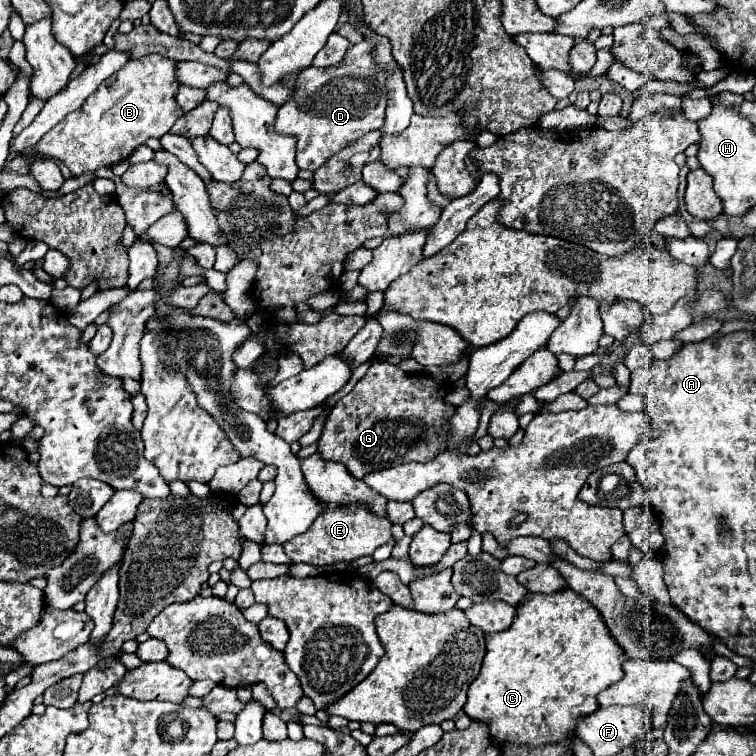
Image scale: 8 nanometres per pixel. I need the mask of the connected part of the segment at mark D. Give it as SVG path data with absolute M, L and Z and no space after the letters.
M363 40L347 50L347 56L341 64L327 68L309 66L307 70L299 72L299 78L295 82L295 96L285 106L279 108L275 130L297 138L297 158L295 158L297 166L301 170L313 172L319 166L323 166L333 154L343 150L349 142L361 138L371 130L379 130L385 120L385 108L387 108L387 86L383 82L383 74L379 74L379 66L375 66L371 54L371 42Z

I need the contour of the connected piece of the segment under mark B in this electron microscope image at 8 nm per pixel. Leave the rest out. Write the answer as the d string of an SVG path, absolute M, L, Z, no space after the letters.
M159 54L129 60L119 72L107 78L79 110L67 114L63 122L53 126L33 150L27 150L23 156L31 160L57 160L65 164L73 176L127 160L147 138L161 138L183 116L183 110L175 100L181 86L175 70L177 62Z

